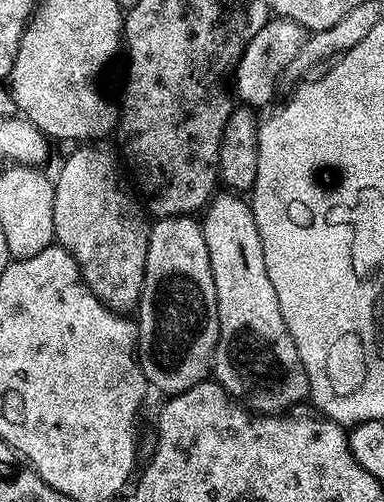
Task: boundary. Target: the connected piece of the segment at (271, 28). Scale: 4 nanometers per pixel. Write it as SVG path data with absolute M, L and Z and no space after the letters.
M272 17L253 36L241 56L241 60L235 66L233 75L233 94L242 105L252 108L267 106L275 98L275 85L287 73L289 64L301 52L301 48L307 43L309 31L304 26L297 24L288 18Z

